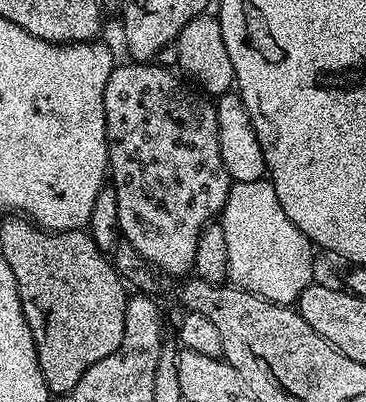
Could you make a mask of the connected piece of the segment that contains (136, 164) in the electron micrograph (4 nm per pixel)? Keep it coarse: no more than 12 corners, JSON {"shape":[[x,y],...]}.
{"shape":[[150,62],[104,88],[121,237],[194,269],[231,180],[216,105]]}

